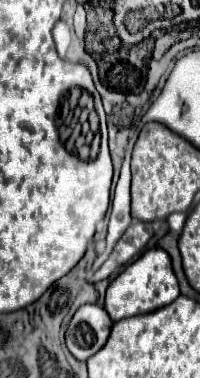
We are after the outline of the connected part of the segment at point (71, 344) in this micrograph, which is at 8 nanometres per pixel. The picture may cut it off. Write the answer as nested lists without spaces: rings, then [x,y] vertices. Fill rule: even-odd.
[[[84,304],[72,316],[66,330],[66,346],[78,360],[94,356],[108,340],[112,320],[108,312],[98,304]]]

